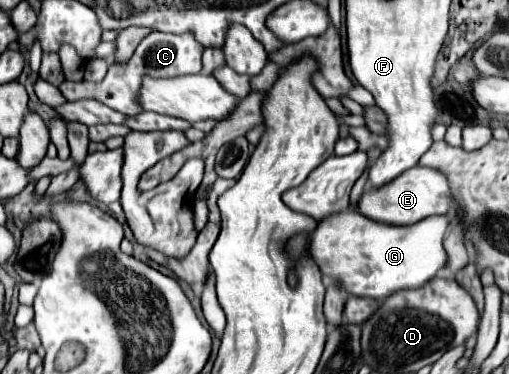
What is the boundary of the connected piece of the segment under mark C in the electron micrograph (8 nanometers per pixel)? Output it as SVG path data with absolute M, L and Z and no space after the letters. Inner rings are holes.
M153 31L139 43L139 47L135 49L135 53L131 55L129 61L109 65L109 71L107 71L107 75L101 83L95 85L95 83L89 83L89 81L77 81L77 83L75 81L63 81L59 85L59 91L63 93L63 97L67 101L97 99L97 101L105 103L107 107L111 107L119 113L125 113L127 117L135 117L135 115L141 113L139 89L141 89L143 77L163 79L163 77L201 73L201 53L203 53L203 47L195 41L195 37L191 33L171 35L171 33Z

